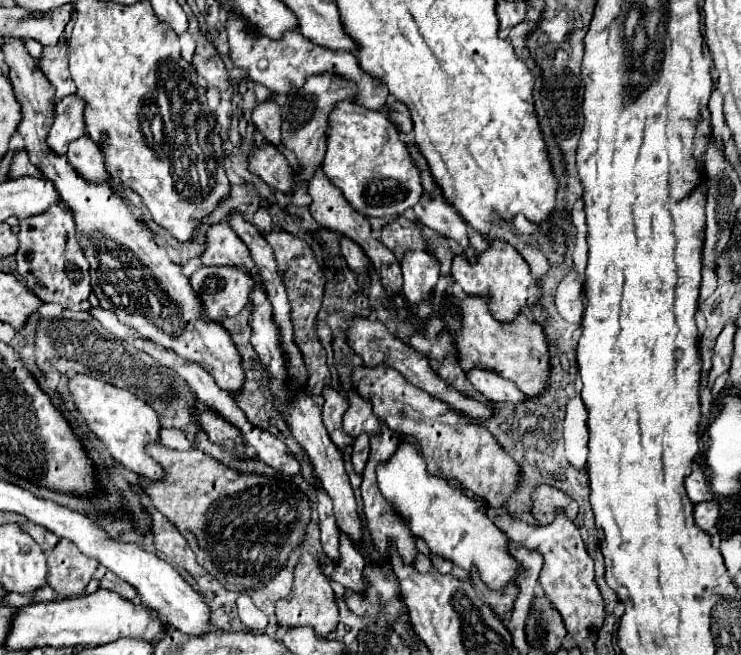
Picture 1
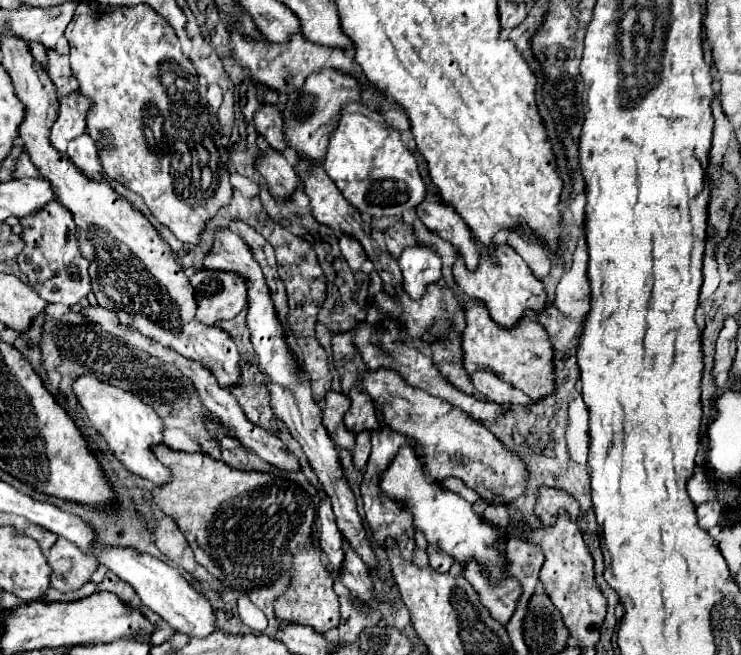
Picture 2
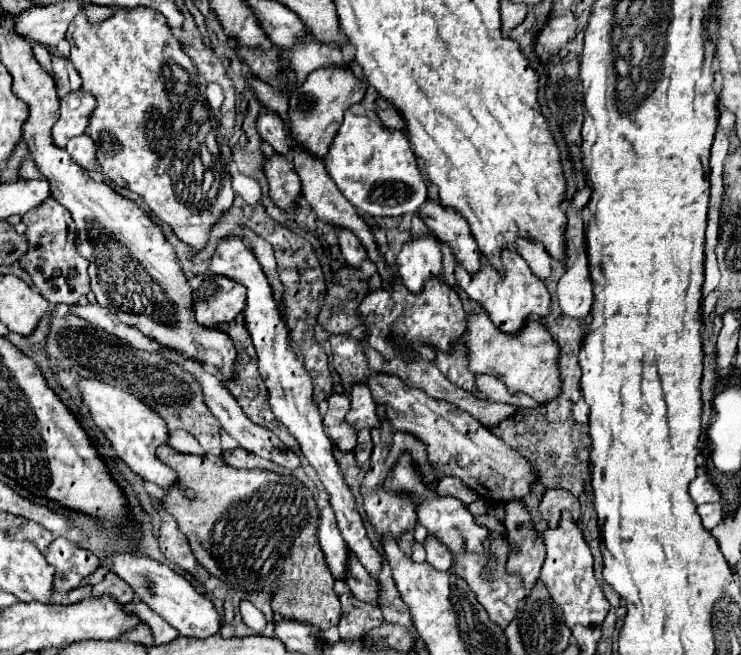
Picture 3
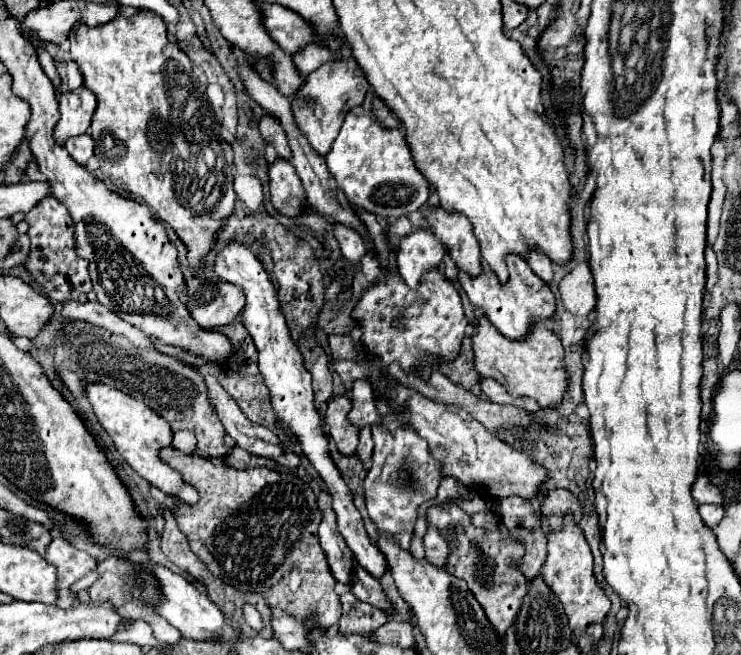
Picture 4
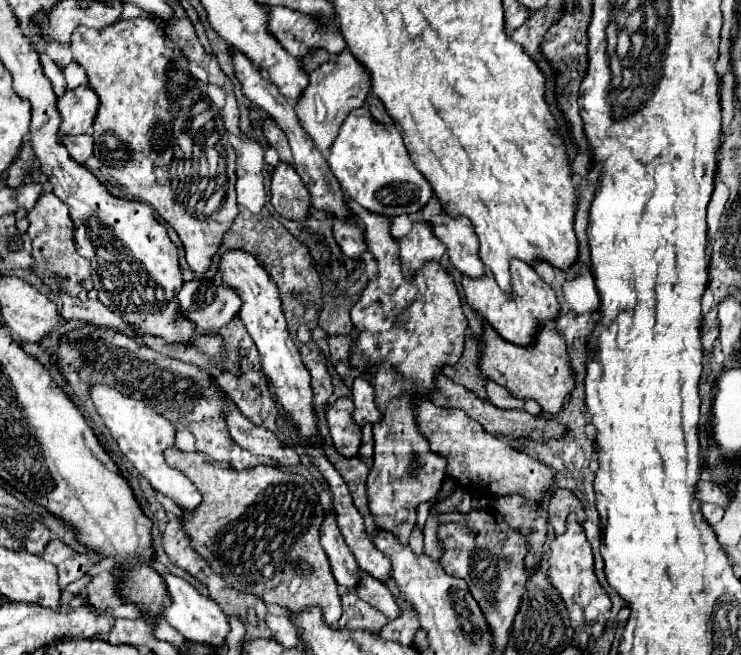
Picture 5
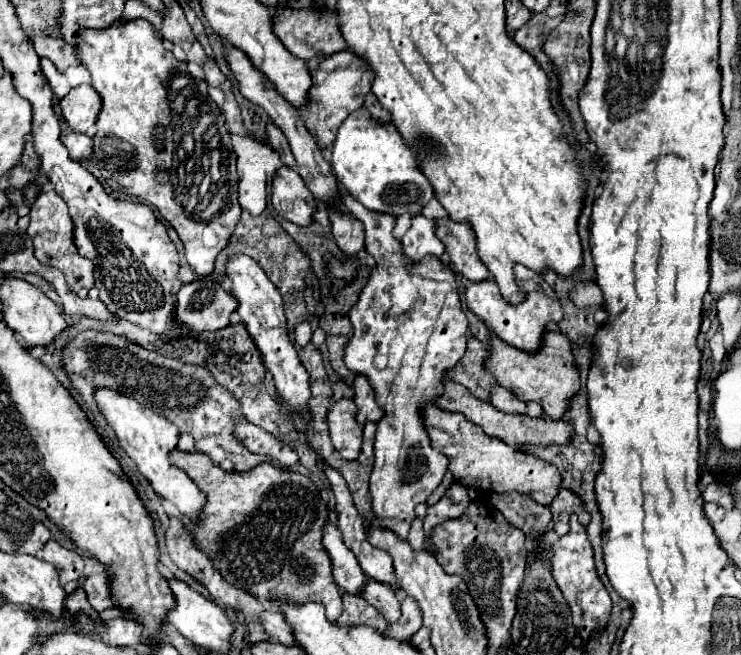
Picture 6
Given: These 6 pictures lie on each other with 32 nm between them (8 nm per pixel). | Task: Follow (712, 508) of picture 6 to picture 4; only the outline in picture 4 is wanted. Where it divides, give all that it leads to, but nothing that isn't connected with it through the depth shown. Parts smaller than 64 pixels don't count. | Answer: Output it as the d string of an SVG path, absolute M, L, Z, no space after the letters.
M702 504L698 508L698 512L700 512L704 524L708 528L714 528L722 520L722 516L724 516L724 506L720 506L720 504Z

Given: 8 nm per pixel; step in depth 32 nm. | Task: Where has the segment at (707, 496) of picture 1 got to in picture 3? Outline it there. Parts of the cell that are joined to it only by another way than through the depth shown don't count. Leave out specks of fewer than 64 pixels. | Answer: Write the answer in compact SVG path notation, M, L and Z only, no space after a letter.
M698 470L696 478L690 482L690 496L696 504L704 504L704 502L718 502L720 500L720 492L718 488L710 482L706 470Z

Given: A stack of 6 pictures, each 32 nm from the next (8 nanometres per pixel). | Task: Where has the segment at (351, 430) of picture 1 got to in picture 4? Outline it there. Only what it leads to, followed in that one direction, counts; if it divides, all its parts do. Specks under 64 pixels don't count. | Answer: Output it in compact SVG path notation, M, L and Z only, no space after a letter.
M368 380L354 382L354 386L350 390L350 400L352 400L352 410L348 414L350 424L354 424L356 428L380 424L380 416L376 412L374 392L372 392L372 386Z

